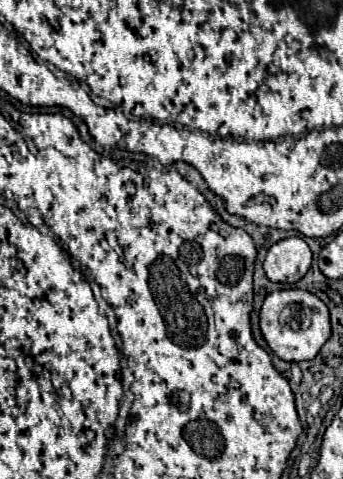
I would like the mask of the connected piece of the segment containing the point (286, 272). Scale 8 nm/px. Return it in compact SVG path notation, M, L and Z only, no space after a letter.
M287 237L275 243L263 261L269 281L297 283L311 265L311 249L301 237Z

